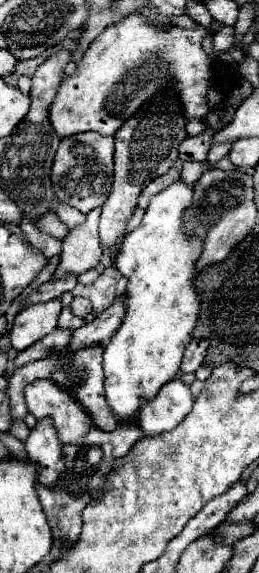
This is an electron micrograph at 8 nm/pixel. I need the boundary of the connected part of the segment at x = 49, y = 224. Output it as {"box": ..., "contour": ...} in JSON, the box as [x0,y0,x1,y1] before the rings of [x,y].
{"box":[39,211,69,239],"contour":[[[53,211],[47,213],[47,217],[41,219],[39,225],[41,225],[41,229],[45,229],[49,235],[53,235],[53,237],[57,237],[57,239],[63,239],[63,237],[69,233],[69,229],[59,221],[59,217],[57,217]]]}

